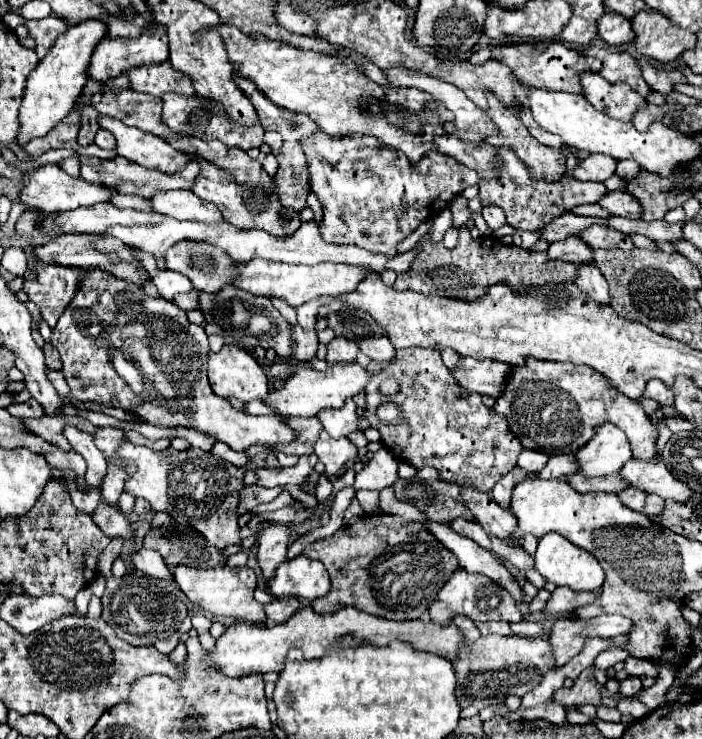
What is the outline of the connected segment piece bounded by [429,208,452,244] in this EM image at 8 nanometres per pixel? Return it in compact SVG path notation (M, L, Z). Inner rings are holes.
M445 208L435 220L433 220L433 226L431 226L431 230L429 230L429 238L431 238L431 242L433 244L437 244L437 242L441 242L443 240L443 232L452 225L452 213L449 208ZM433 230L435 230L435 234L433 234Z

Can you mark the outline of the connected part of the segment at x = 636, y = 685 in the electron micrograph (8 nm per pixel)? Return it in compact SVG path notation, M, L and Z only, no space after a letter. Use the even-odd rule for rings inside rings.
M627 676L627 678L621 680L619 684L621 684L619 692L621 692L623 696L635 696L635 694L643 688L643 686L641 686L641 678L637 678L637 676Z

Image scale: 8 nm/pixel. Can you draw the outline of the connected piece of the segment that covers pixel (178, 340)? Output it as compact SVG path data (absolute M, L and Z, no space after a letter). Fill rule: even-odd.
M85 270L81 290L53 328L51 344L61 354L61 372L77 400L93 400L109 408L123 408L143 416L153 426L191 426L213 434L219 442L229 444L237 452L245 452L251 446L271 448L275 444L289 444L297 438L297 434L275 416L249 416L213 394L207 380L207 334L201 326L187 320L185 310L165 298L151 298L143 288L123 282L103 270ZM163 306L171 306L169 324L161 314ZM115 352L137 362L141 374L151 384L149 394L135 394L131 386L117 376L113 368Z

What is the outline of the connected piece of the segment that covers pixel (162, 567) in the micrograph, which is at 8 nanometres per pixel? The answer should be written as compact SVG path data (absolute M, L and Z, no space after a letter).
M145 548L133 550L131 562L143 574L147 574L151 578L157 578L157 580L167 580L169 584L175 584L171 570L167 568L167 564L163 562L163 558L155 550L145 550Z

